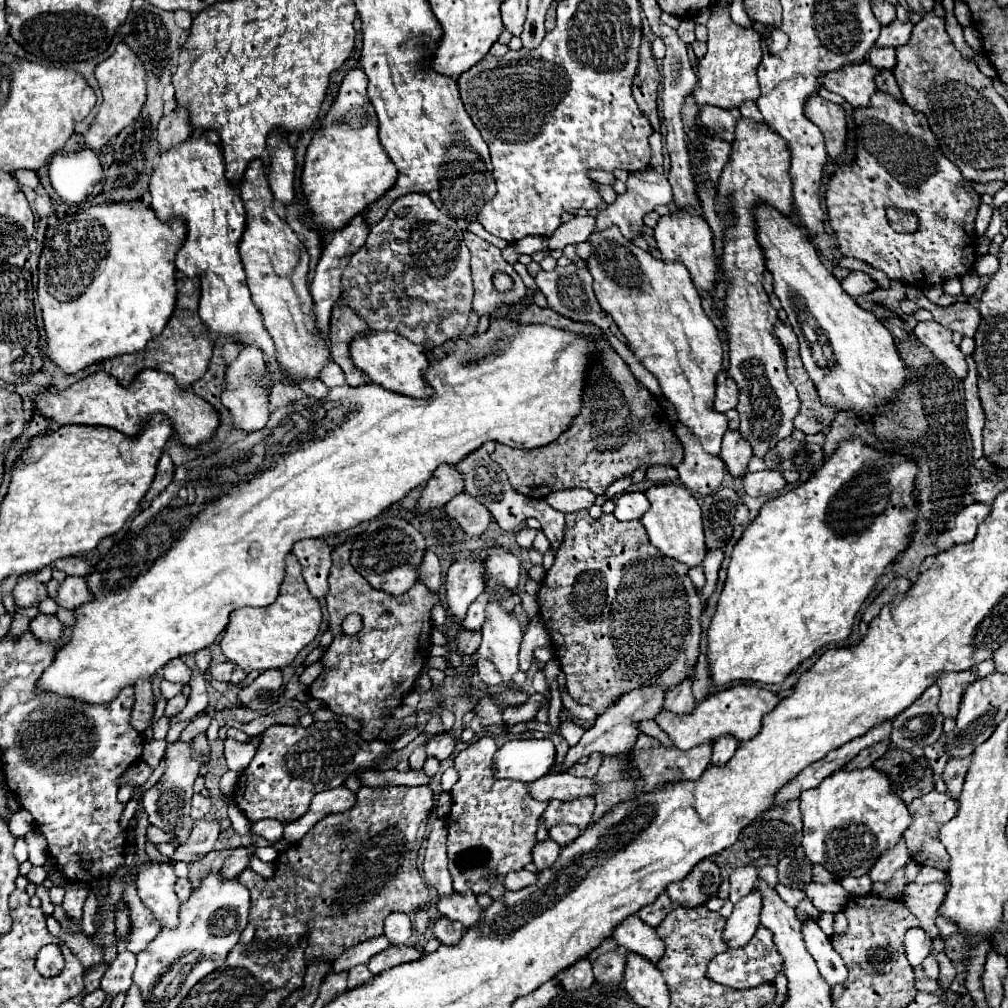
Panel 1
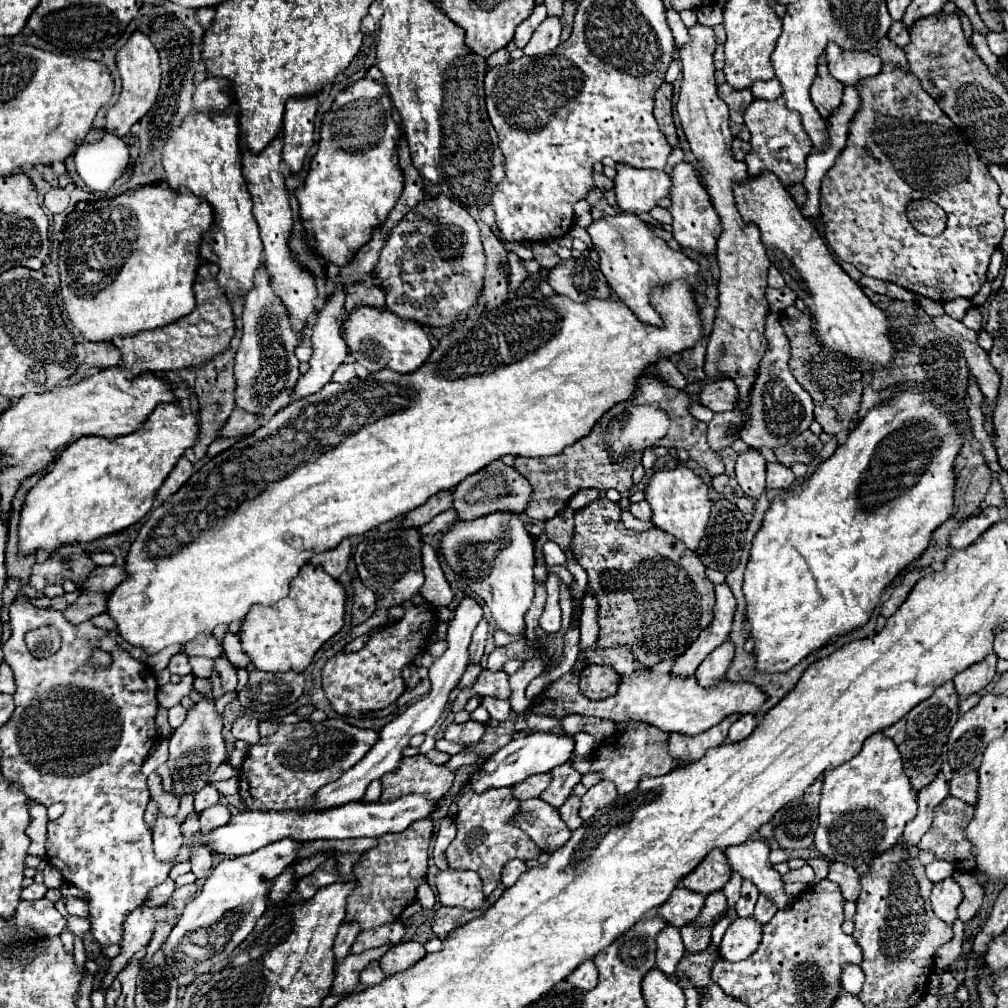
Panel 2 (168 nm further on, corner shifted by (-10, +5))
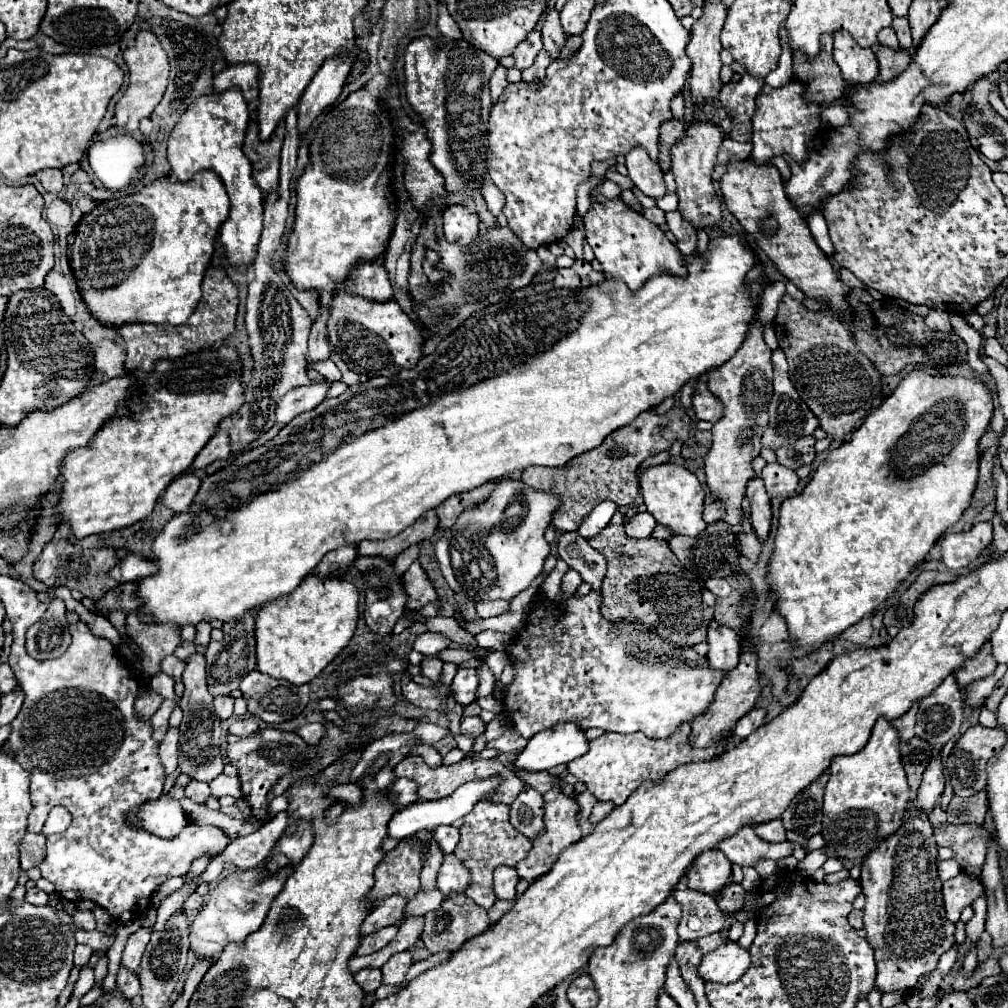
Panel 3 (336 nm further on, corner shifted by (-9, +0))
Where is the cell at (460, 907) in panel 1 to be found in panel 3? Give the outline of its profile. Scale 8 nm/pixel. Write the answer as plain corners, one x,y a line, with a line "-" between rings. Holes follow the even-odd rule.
447,855
437,875
437,887
443,895
463,893
465,887
469,885
469,879
471,879
469,869
465,869
455,855

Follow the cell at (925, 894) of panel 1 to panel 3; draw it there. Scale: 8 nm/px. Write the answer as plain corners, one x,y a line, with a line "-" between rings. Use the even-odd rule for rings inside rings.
959,873
955,879
943,883
943,897
945,897
945,911
951,923
959,921
959,915
965,907
969,907
979,895
983,895
983,883
977,877

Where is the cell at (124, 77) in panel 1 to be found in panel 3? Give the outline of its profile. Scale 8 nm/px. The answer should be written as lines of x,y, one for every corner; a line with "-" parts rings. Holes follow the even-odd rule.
139,31
133,47
125,49
125,63
131,73
129,87
125,89
123,97
115,105
115,119
117,119
117,129
121,133
135,133
139,129
139,121
153,113
153,109
157,107
157,103
165,93
167,79
169,79
169,59
161,43
151,31

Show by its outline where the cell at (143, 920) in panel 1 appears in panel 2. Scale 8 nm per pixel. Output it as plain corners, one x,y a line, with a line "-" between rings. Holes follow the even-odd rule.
144,904
126,918
124,940
120,944
122,952
116,958
112,958
112,962
110,962
110,968
102,980
104,990
112,984
112,980
122,970
126,960
130,960
138,950
142,950
150,942
154,930
156,930
156,924
160,924
160,922
168,922
174,926
178,922
178,910
172,904
164,904
164,906
156,906
156,908

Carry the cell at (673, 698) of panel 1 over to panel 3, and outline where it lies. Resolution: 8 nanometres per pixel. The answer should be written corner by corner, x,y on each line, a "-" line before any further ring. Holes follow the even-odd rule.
713,623
709,627
707,641
709,641
707,659
709,659
711,667
721,669
721,671
731,671
739,661
739,651
741,651
739,635
727,625

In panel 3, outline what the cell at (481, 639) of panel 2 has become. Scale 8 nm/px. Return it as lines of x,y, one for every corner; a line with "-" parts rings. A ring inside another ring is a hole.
459,669
451,685
455,703
459,703
461,707
471,705
477,699
477,685
479,685
477,669

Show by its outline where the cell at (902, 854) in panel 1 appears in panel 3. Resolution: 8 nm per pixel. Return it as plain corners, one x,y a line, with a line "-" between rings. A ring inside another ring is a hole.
935,755
923,773
923,781
917,791
917,797
913,799
913,805
923,811
931,811
933,803
943,793
943,785
945,785
945,779
943,779
943,771
941,771
941,757

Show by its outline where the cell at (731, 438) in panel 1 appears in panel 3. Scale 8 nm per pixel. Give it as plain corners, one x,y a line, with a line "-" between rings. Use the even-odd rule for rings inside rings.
759,477
751,479
749,481
749,487
747,487
747,499
751,501
751,527
755,531
755,535
765,541
767,535
769,535
769,529
771,529
771,501
765,493
765,487
763,487
763,481

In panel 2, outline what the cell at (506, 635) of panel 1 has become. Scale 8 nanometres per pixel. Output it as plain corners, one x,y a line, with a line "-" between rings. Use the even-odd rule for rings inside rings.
494,512
472,522
458,522
444,534
440,550
454,568
460,588
476,594
490,608
496,628
522,636
526,630
524,616
534,596
534,540
520,516

